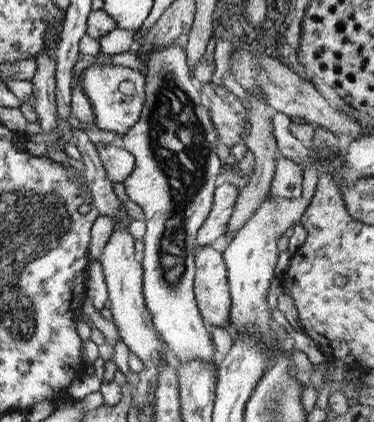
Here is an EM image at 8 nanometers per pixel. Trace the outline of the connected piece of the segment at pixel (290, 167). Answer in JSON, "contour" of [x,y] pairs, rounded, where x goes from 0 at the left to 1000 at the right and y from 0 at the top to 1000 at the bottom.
{"contour":[[[754,367],[738,370],[738,396],[719,445],[719,464],[741,469],[797,469],[807,455],[805,396]]]}

